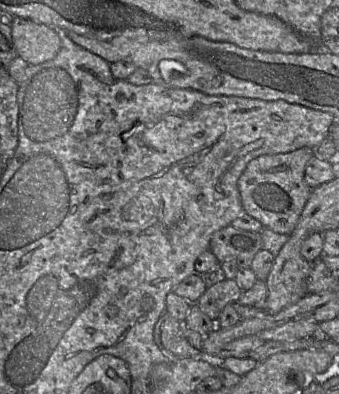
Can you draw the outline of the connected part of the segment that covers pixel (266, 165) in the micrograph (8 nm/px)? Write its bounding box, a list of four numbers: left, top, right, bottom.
[238,147,314,235]

